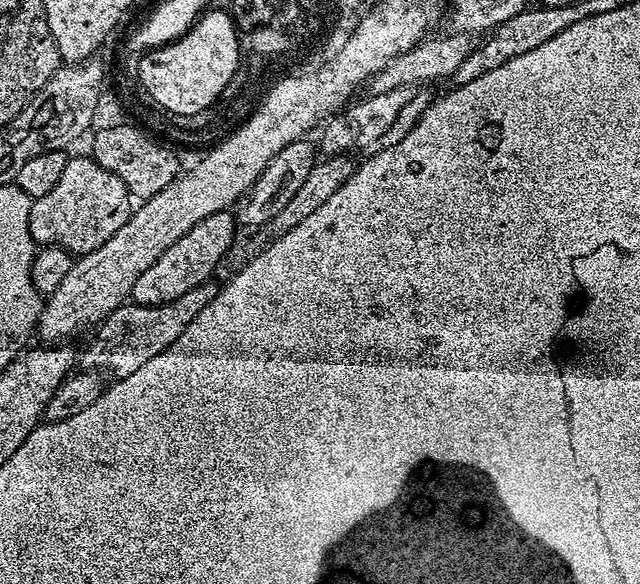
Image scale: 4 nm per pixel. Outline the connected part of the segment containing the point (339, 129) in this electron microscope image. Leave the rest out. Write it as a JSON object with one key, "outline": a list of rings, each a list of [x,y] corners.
{"outline":[[[419,84],[398,86],[398,90],[386,90],[386,94],[369,95],[368,100],[349,103],[323,125],[324,137],[318,140],[319,147],[324,147],[328,154],[352,154],[355,148],[361,148],[364,154],[373,156],[390,146],[398,146],[433,102],[434,96],[427,90]]]}

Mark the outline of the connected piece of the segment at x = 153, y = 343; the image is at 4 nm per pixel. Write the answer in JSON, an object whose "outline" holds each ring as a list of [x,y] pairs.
{"outline":[[[211,283],[194,286],[194,290],[186,290],[182,298],[162,306],[142,306],[131,302],[121,304],[105,320],[95,325],[96,337],[89,342],[85,352],[79,353],[79,367],[101,374],[113,372],[116,380],[134,374],[134,370],[146,366],[150,358],[162,354],[162,350],[166,350],[170,342],[177,340],[182,335],[182,330],[186,330],[186,326],[190,326],[190,322],[194,322],[194,318],[198,318],[198,314],[202,314],[202,310],[206,310],[210,302],[214,302],[214,298],[220,293],[221,285]]]}

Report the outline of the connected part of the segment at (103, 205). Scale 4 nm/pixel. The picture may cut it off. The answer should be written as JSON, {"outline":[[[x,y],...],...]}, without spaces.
{"outline":[[[73,155],[56,185],[42,198],[32,201],[28,229],[37,245],[61,248],[79,258],[90,254],[90,250],[98,250],[106,238],[122,230],[133,211],[133,197],[118,174],[110,174],[110,170],[98,166],[91,155]]]}

